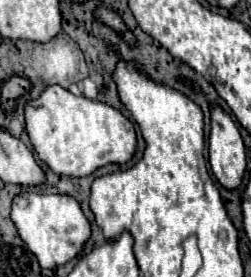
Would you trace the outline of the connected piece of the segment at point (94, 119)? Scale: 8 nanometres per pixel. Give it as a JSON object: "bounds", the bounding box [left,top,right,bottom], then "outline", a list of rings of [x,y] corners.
{"bounds":[24,85,136,177],"outline":[[[60,85],[46,87],[42,95],[24,107],[26,131],[38,157],[58,175],[86,177],[108,163],[128,163],[136,153],[136,129],[114,107],[76,97]]]}

